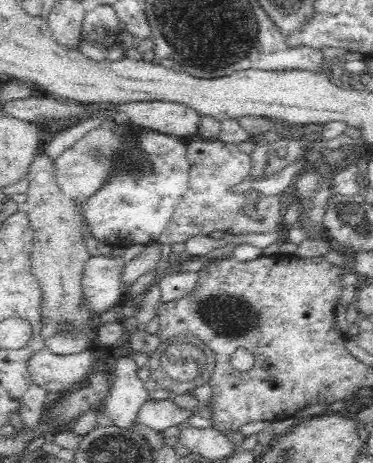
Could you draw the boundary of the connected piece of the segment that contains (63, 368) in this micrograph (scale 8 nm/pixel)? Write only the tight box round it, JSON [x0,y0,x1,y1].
[27,347,97,396]

